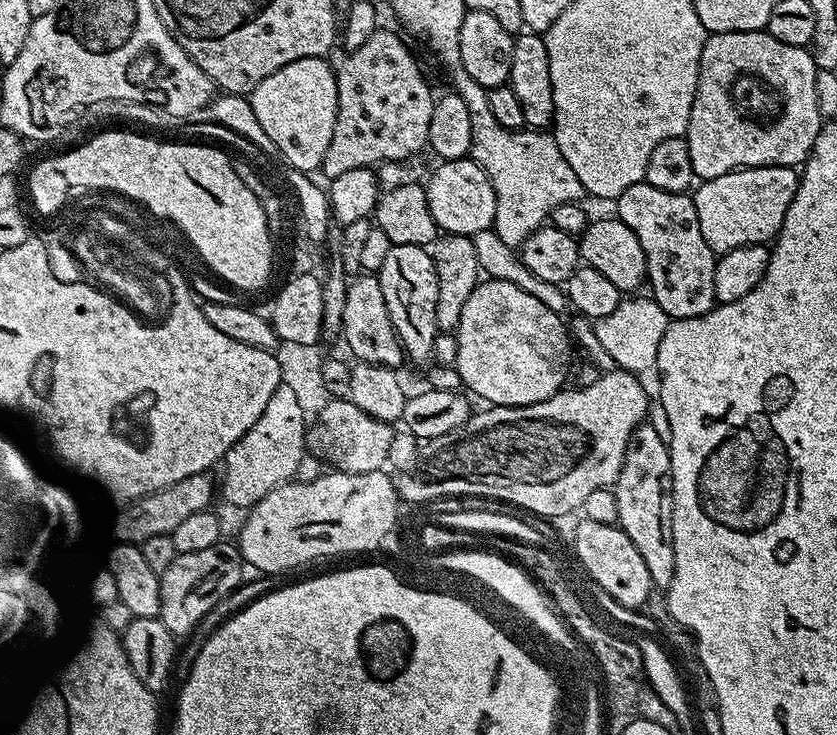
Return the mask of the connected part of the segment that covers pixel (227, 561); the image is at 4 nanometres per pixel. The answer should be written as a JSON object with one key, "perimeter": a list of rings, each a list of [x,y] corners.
{"perimeter":[[[221,542],[210,546],[210,550],[198,550],[194,554],[178,554],[174,558],[174,566],[166,570],[160,577],[164,605],[159,620],[170,630],[172,635],[183,638],[199,629],[204,623],[206,614],[225,600],[235,588],[245,583],[246,565],[240,549],[235,543]]]}

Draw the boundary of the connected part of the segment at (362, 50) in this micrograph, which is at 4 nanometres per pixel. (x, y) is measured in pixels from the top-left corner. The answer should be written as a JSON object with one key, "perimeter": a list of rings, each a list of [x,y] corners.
{"perimeter":[[[380,26],[362,46],[349,51],[344,57],[346,58],[341,62],[340,68],[338,64],[335,69],[338,90],[336,121],[322,165],[322,172],[325,172],[329,181],[338,178],[338,174],[346,174],[346,170],[375,169],[391,160],[401,160],[423,153],[430,134],[431,114],[436,106],[432,88],[428,85],[415,54],[404,45],[404,40],[398,33],[387,32],[384,26]]]}

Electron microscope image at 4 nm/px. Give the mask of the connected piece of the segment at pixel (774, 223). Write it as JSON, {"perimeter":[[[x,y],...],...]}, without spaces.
{"perimeter":[[[768,164],[764,168],[739,168],[736,172],[727,172],[713,180],[703,181],[699,185],[701,188],[695,189],[694,199],[698,210],[698,226],[702,226],[702,238],[706,238],[706,246],[710,246],[712,252],[719,254],[738,250],[738,246],[767,245],[775,241],[782,230],[786,210],[790,210],[790,202],[794,202],[797,183],[796,168],[783,168],[777,164]]]}

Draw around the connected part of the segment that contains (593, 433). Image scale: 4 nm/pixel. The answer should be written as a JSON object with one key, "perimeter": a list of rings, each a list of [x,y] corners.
{"perimeter":[[[605,371],[590,386],[569,387],[542,402],[517,408],[485,407],[485,412],[477,411],[469,416],[463,428],[450,430],[450,434],[427,441],[421,447],[424,449],[416,465],[398,476],[401,501],[424,504],[427,500],[440,500],[443,496],[485,496],[488,500],[517,504],[536,516],[546,518],[583,509],[587,496],[593,490],[615,485],[626,458],[626,446],[634,430],[645,423],[650,412],[650,399],[647,390],[640,385],[641,377],[634,372],[613,371]]]}

